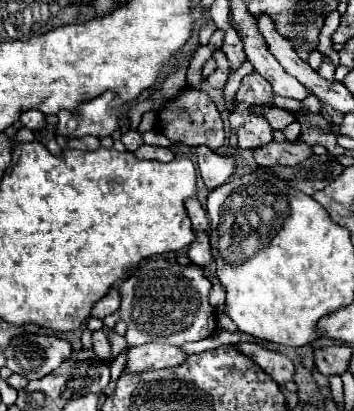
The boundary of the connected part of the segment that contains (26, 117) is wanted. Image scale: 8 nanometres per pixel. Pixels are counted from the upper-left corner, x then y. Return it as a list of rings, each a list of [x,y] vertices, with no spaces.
[[[24,111],[20,117],[22,125],[32,131],[44,131],[46,129],[46,117],[40,111]]]

